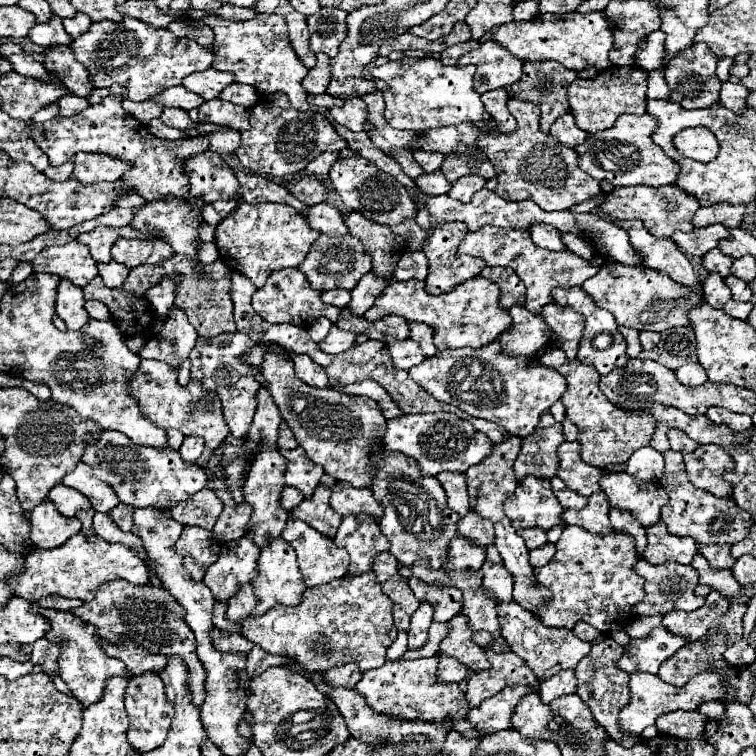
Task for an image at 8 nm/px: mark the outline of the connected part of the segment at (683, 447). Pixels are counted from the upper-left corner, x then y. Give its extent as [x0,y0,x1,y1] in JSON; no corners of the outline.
[668,430,698,452]

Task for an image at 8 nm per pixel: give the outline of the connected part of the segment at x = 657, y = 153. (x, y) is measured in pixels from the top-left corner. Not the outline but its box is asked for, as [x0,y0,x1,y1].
[574,114,680,188]

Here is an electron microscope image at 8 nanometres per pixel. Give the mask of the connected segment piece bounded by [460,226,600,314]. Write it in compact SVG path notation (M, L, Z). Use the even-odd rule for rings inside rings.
M484 226L476 232L466 234L464 242L460 244L460 252L470 254L470 256L480 256L488 266L512 268L526 286L526 304L524 306L536 314L540 314L546 304L554 302L554 296L552 296L554 288L582 286L590 276L598 274L598 270L600 270L600 266L590 264L590 260L578 258L570 250L554 252L554 250L538 248L536 244L532 244L528 230L516 230L516 228L502 230L496 226Z

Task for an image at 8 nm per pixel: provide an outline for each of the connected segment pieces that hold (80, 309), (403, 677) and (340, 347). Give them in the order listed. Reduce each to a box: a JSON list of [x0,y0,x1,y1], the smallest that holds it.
[[56,278,88,330],[356,656,480,738],[318,324,356,354]]

